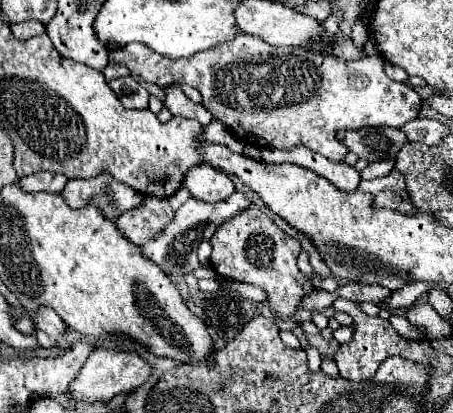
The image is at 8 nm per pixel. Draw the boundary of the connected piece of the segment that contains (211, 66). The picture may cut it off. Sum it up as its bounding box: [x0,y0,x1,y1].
[109,34,423,162]

